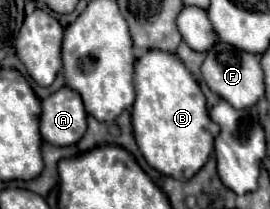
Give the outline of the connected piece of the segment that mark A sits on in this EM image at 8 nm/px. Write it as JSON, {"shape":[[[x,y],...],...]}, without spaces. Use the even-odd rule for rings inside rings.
{"shape":[[[61,87],[41,101],[41,137],[51,145],[75,145],[87,129],[81,95]]]}

